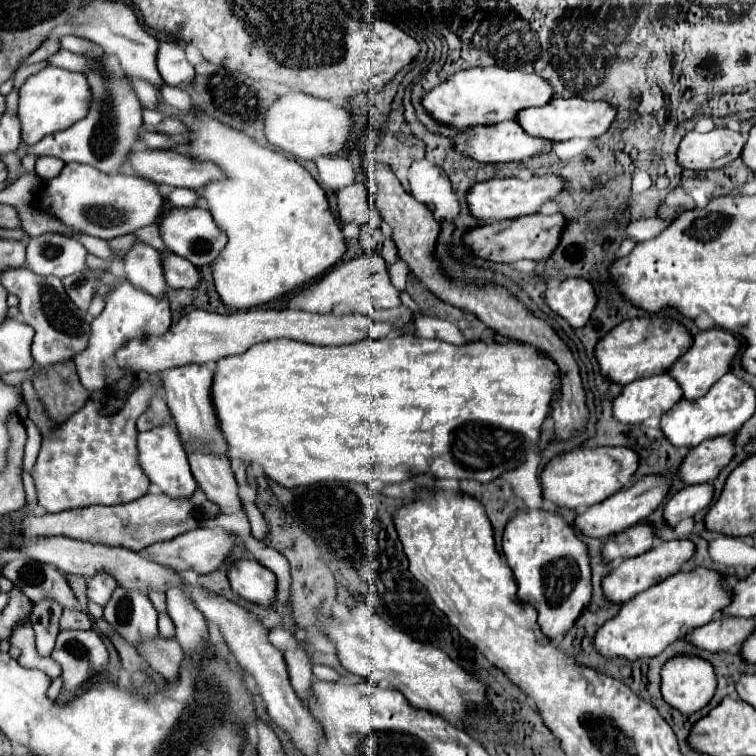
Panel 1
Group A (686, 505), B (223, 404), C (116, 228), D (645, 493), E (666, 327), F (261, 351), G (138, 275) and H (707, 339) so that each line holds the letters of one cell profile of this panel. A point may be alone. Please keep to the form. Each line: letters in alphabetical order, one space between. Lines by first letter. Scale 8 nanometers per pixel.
A
B F
C
D
E
G
H

